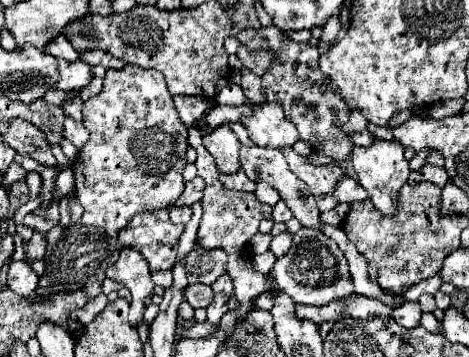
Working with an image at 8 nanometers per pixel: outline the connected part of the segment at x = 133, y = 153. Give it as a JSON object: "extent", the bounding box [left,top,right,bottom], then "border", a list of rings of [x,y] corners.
{"extent":[72,65,188,237],"border":[[[138,65],[110,69],[102,93],[84,103],[82,115],[90,139],[72,165],[76,197],[84,207],[82,225],[100,225],[116,237],[134,215],[164,209],[182,195],[188,127],[178,117],[162,73]]]}

